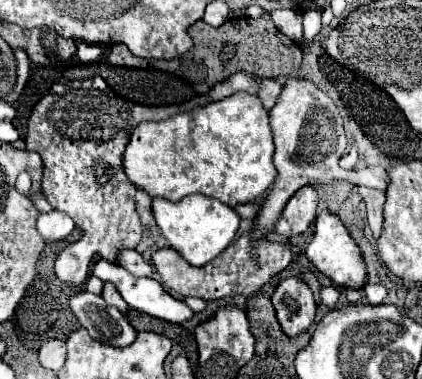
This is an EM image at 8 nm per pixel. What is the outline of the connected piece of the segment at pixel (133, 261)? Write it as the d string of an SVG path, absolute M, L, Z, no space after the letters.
M121 250L117 254L117 264L127 268L135 276L151 276L153 266L137 250Z

